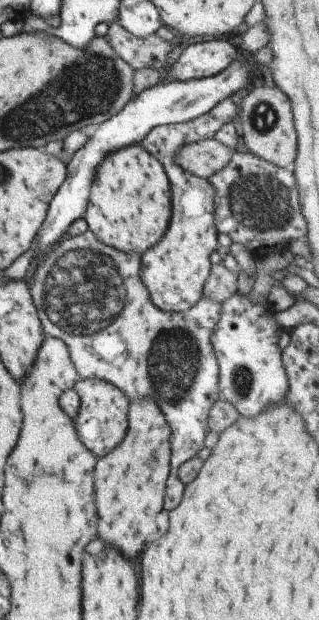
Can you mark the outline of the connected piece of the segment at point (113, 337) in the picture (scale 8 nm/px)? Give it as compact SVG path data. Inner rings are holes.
M89 229L78 235L70 237L66 235L52 246L49 254L35 266L28 291L35 305L44 336L55 337L65 344L79 379L103 379L104 381L113 383L113 386L121 390L130 401L147 397L156 402L158 409L163 413L164 419L167 421L170 428L170 469L168 474L169 478L167 478L167 486L165 486L165 502L163 502L163 508L169 512L173 506L179 504L181 492L183 492L184 484L181 484L181 481L177 478L177 467L186 460L195 457L197 450L204 446L204 438L206 432L209 431L206 425L207 415L211 405L218 399L218 366L213 356L210 338L213 327L216 327L217 319L219 318L220 303L201 297L193 306L187 308L187 310L174 313L162 311L151 302L147 289L141 282L140 254L134 253L133 251L127 252L117 250L113 247L104 245L98 238L95 238L95 235Z

